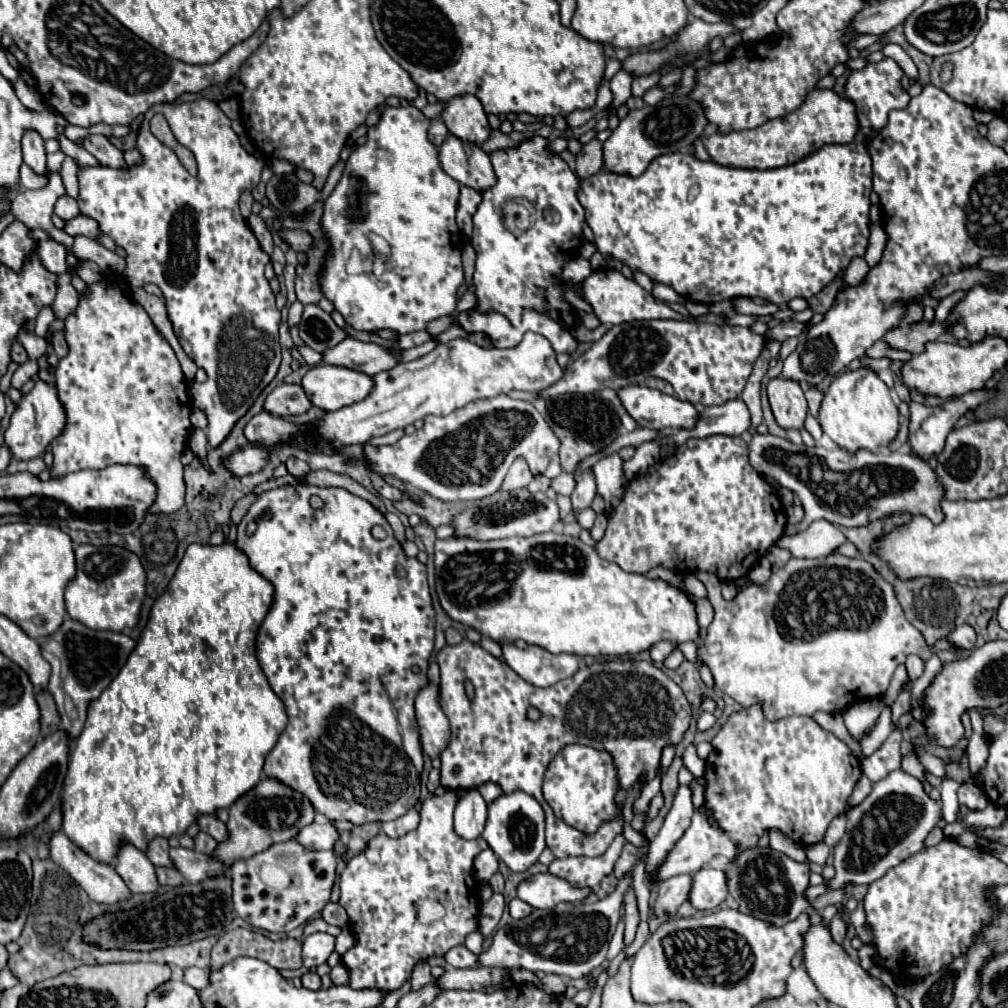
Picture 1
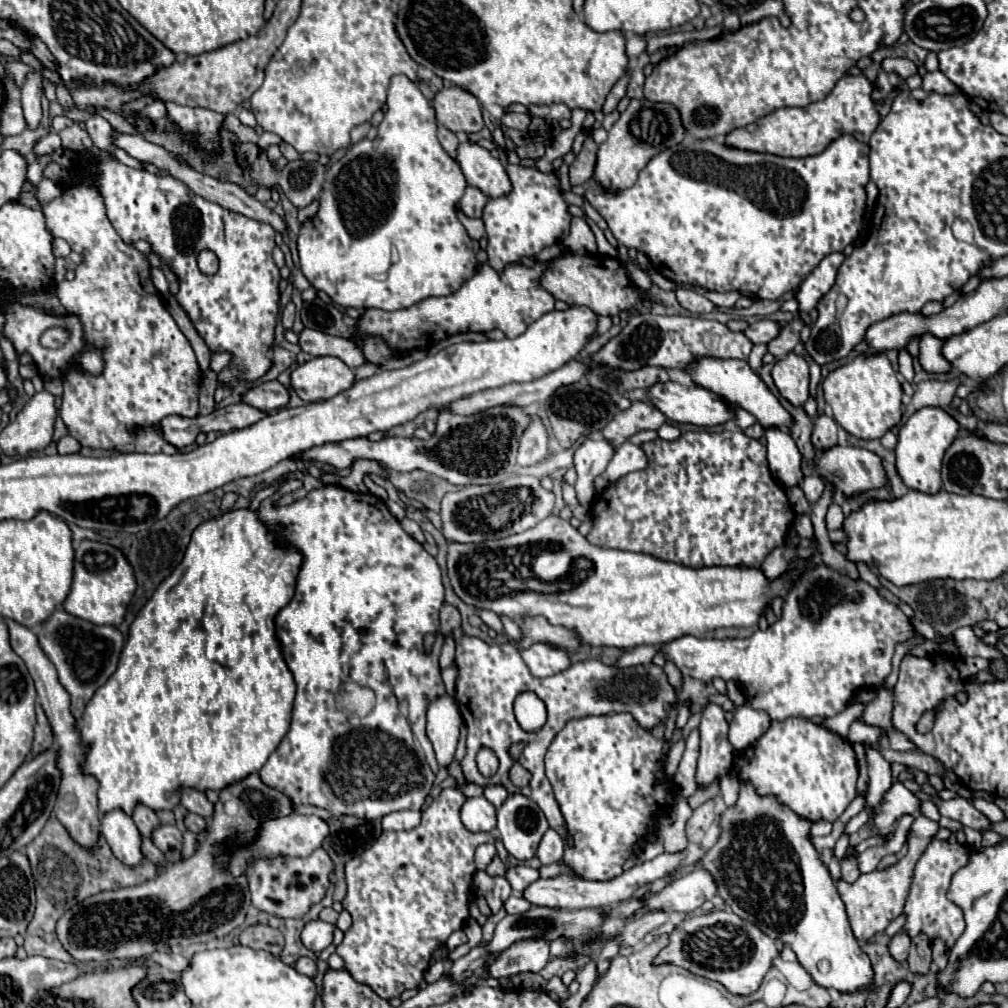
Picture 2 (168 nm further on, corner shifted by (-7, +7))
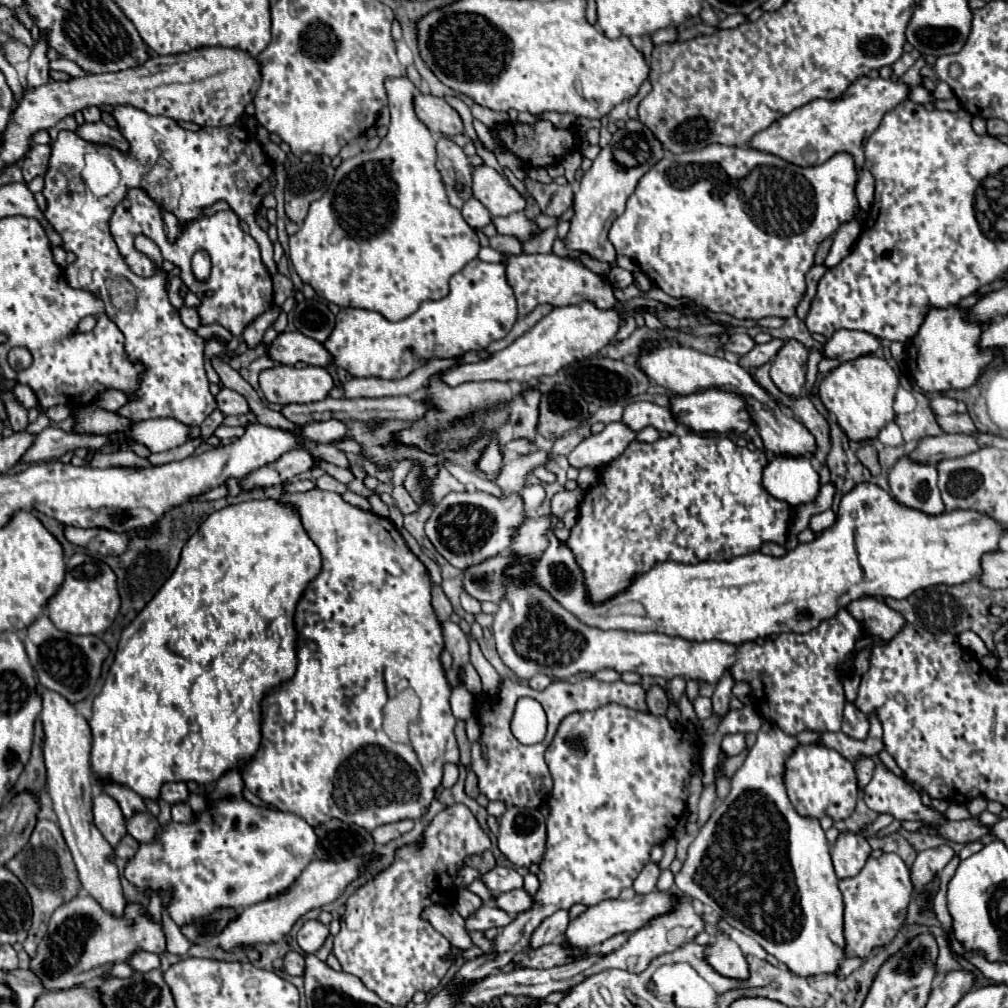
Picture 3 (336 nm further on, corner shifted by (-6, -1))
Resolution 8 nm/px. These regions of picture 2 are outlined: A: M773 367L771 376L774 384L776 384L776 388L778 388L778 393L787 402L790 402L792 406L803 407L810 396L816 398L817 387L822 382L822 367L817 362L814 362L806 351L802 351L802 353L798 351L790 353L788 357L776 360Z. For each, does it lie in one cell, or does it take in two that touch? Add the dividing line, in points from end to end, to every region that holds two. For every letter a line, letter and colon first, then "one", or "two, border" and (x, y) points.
A: two, border (802, 353), (808, 365), (807, 391), (810, 395)

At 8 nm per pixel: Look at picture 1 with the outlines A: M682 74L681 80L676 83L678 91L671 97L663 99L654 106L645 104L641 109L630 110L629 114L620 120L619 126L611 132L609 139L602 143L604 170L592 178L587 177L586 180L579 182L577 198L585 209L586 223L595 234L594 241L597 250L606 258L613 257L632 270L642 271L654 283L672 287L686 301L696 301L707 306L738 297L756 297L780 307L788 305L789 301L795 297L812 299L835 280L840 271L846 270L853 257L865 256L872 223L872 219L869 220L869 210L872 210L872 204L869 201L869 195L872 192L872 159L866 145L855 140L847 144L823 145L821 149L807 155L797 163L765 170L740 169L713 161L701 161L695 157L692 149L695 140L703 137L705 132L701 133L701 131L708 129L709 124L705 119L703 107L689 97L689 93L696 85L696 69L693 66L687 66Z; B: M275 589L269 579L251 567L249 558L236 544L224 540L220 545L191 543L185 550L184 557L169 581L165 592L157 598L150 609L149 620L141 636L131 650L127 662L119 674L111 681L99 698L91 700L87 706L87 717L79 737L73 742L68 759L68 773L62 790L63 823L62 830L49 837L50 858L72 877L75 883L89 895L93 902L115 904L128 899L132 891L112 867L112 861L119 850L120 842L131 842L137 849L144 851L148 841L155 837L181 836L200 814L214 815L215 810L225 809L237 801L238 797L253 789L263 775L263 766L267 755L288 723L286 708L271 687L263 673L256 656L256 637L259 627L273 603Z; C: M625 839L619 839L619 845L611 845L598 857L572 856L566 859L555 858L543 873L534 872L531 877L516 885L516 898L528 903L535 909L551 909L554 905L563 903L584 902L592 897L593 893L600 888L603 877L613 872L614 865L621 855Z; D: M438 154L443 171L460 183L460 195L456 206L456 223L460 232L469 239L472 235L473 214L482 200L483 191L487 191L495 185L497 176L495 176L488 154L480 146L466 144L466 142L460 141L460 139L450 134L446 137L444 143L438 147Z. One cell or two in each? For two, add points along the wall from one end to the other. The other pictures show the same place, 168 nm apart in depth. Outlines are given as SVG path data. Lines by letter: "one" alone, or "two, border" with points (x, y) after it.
A: two, border (691, 151), (659, 154), (637, 176), (616, 174), (610, 170), (604, 170)
B: two, border (62, 830), (73, 842), (93, 858), (111, 864)
C: two, border (546, 871), (570, 882), (574, 886), (588, 887), (593, 892)
D: two, border (460, 186), (470, 186), (482, 193)

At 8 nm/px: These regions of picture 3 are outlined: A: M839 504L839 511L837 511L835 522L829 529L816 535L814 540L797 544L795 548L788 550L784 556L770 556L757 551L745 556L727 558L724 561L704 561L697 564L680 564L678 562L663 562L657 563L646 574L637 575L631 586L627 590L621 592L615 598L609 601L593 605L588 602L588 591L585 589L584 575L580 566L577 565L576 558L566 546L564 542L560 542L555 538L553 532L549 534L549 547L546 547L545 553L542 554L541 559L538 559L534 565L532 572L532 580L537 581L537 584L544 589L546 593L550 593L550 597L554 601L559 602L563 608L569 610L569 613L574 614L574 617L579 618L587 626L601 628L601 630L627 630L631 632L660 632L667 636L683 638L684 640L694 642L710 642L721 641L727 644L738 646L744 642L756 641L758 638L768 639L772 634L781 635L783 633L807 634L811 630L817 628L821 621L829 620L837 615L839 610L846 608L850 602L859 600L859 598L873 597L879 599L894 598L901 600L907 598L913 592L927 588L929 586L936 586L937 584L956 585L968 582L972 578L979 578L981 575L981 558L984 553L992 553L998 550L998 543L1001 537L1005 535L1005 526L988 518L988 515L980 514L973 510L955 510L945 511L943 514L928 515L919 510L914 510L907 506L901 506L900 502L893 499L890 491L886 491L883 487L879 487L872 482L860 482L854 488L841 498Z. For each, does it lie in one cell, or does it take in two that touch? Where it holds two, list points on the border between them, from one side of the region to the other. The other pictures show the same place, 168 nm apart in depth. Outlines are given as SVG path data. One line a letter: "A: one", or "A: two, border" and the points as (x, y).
A: one

